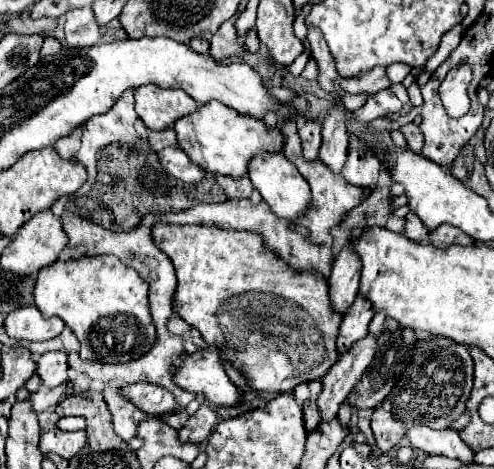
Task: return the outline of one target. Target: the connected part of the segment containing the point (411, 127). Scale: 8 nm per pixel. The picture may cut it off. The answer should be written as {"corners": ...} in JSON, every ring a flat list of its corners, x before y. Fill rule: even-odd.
{"corners":[[404,124,404,126,400,128,400,132,404,134,408,148,414,150,414,152,420,152,420,148,422,148,422,134,420,134,418,126,416,126,416,124]]}

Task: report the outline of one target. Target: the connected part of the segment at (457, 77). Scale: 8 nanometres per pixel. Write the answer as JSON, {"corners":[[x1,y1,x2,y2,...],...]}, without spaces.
{"corners":[[467,65,452,68,439,87,441,98,446,112,454,118,464,116,470,110,470,98,468,98,468,86,472,80,472,72]]}

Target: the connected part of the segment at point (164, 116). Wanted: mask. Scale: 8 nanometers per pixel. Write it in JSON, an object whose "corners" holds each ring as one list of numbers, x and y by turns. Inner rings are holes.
{"corners":[[150,84,136,88,134,98,136,112,150,130,170,128,178,118,198,108,184,90,164,90]]}

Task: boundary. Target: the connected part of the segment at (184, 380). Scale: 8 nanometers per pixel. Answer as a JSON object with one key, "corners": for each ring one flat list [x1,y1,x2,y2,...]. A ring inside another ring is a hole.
{"corners":[[212,348,184,354,172,376,180,388,204,394,212,404,234,406,240,402,240,392,226,376,220,356]]}

